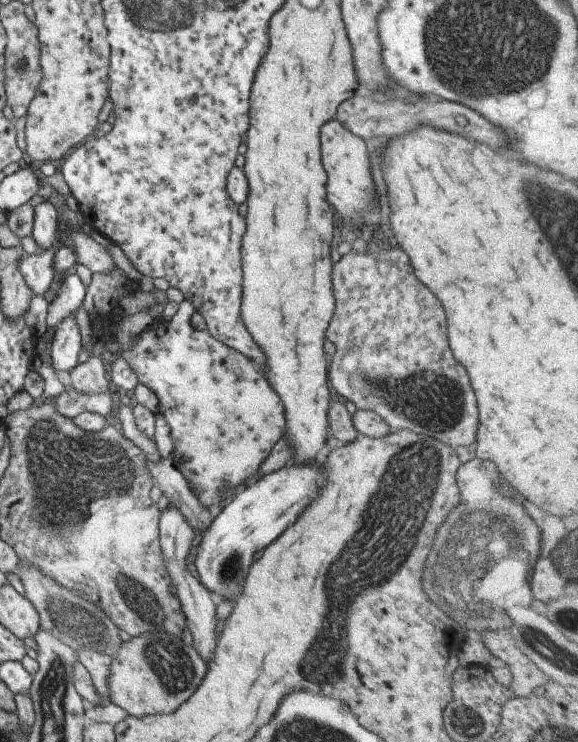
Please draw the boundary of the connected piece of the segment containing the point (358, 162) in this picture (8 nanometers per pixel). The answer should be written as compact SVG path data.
M336 120L324 124L320 138L322 138L322 164L328 172L328 186L326 186L328 202L334 206L334 210L346 224L380 224L382 216L370 172L372 168L370 152L366 152L364 142L358 136L352 136L352 132L342 128Z

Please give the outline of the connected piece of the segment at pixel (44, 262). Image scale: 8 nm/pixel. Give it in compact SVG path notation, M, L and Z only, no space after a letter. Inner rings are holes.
M48 250L48 252L32 255L24 253L24 256L20 258L20 272L24 276L31 286L34 296L43 296L52 284L52 278L54 278L54 268L52 268L52 254L54 250Z

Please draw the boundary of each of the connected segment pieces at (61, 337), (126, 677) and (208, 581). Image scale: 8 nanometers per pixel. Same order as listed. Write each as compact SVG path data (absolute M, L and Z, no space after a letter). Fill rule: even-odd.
M70 312L64 322L58 324L50 344L50 356L54 369L71 371L78 364L82 348L80 329L76 321L76 312Z
M166 632L133 636L122 642L108 675L110 701L126 710L129 716L174 712L202 684L207 668L193 646Z
M286 465L238 491L225 507L215 513L208 532L202 534L194 556L201 584L224 600L234 601L244 588L254 554L272 544L290 524L294 524L298 514L308 502L312 502L322 484L324 476L318 466Z

